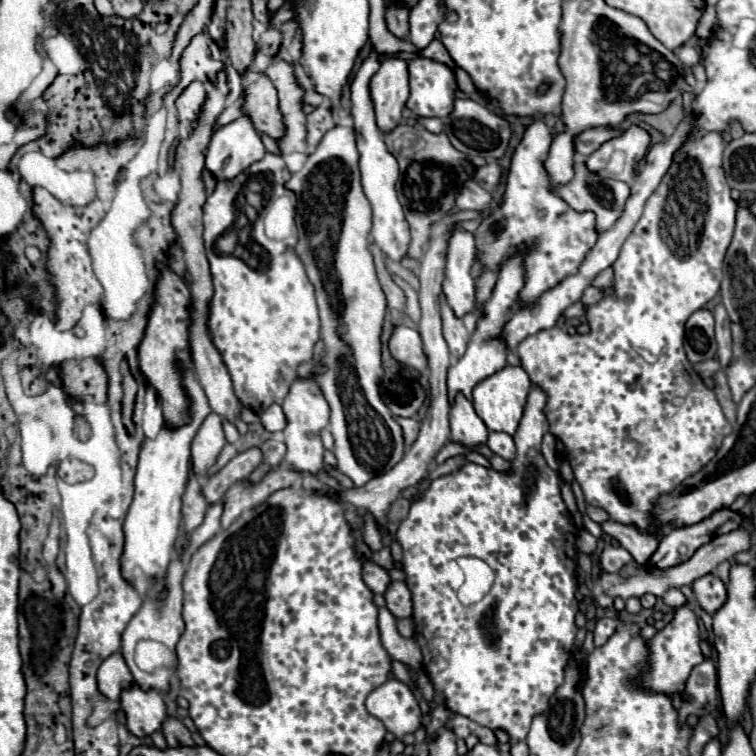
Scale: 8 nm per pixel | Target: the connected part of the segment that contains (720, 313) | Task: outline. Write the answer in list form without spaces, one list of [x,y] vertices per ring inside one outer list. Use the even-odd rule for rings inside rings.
[[[718,304],[714,308],[714,318],[716,318],[716,340],[718,340],[718,360],[722,368],[728,366],[732,358],[732,338],[730,338],[730,320],[726,314],[724,304]]]

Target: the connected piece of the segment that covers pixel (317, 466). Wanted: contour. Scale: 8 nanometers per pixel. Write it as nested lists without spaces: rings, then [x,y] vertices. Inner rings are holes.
[[[304,378],[304,380],[296,380],[290,386],[290,392],[282,404],[284,414],[286,414],[286,428],[284,428],[284,442],[286,442],[286,458],[284,464],[294,470],[294,472],[310,472],[310,474],[318,474],[324,468],[324,446],[320,440],[320,430],[324,426],[328,426],[328,416],[330,416],[330,406],[324,400],[324,396],[320,394],[320,388]]]

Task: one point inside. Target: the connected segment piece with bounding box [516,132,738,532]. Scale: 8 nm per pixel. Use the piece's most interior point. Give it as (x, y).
(633, 430)

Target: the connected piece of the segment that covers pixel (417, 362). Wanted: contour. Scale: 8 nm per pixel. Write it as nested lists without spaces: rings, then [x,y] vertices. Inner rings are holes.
[[[404,324],[396,326],[392,330],[388,348],[394,360],[398,360],[398,364],[418,372],[424,372],[428,368],[428,360],[422,350],[422,338],[414,328],[408,328]]]

